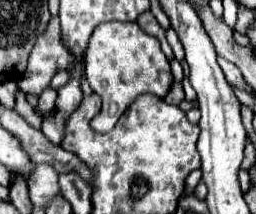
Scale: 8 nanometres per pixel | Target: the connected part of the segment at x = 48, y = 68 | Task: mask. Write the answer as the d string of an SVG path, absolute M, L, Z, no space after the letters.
M51 18L45 32L37 38L31 54L27 70L19 76L17 86L25 94L39 96L51 82L57 70L67 70L67 66L73 62L73 56L65 50L61 44L59 34L59 18Z

